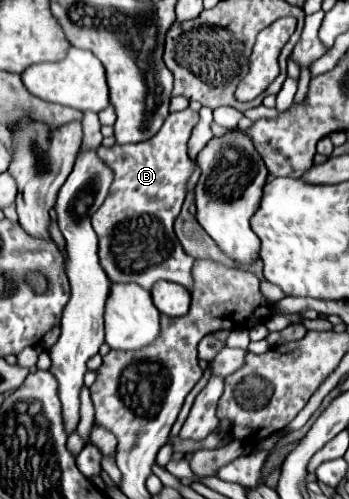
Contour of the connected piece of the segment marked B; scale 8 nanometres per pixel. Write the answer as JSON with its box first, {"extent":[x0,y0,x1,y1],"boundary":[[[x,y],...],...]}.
{"extent":[92,108,198,290],"boundary":[[[190,108],[170,114],[164,126],[150,140],[128,146],[100,146],[100,158],[114,170],[114,182],[106,202],[92,216],[100,246],[100,266],[112,282],[136,282],[150,290],[154,282],[168,280],[192,290],[192,258],[184,256],[174,236],[174,220],[186,196],[186,182],[194,170],[188,158],[188,138],[198,122],[198,112]]]}

